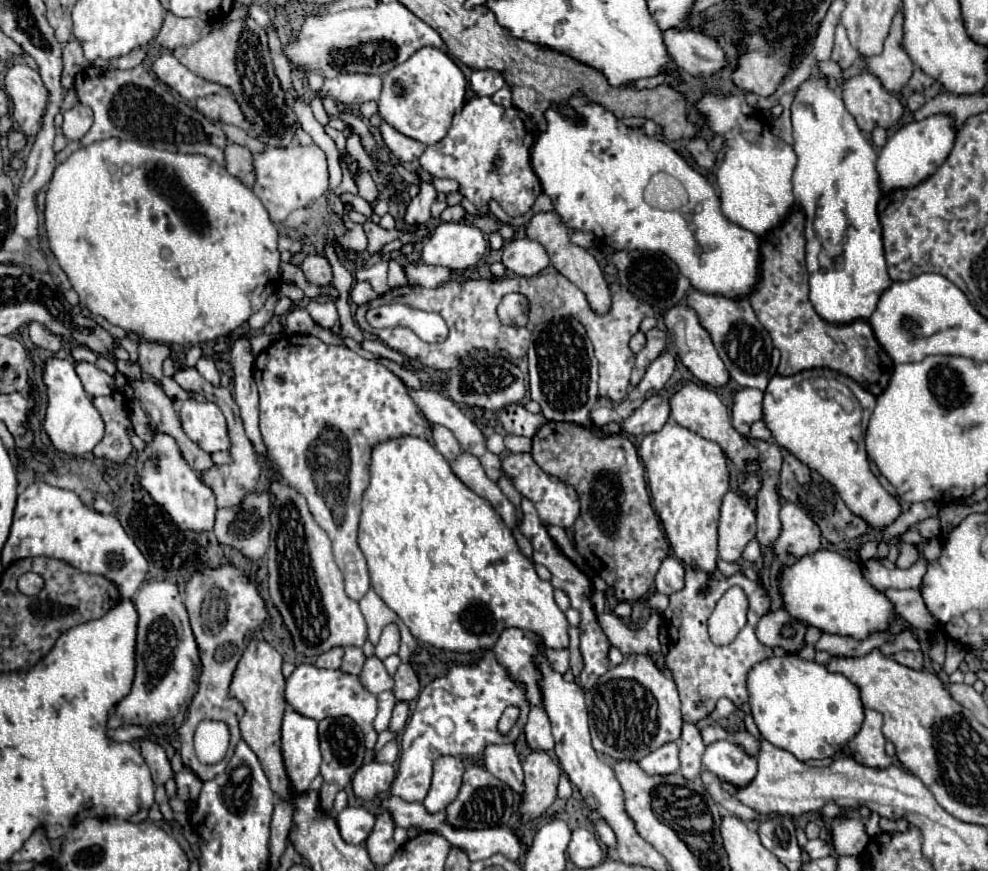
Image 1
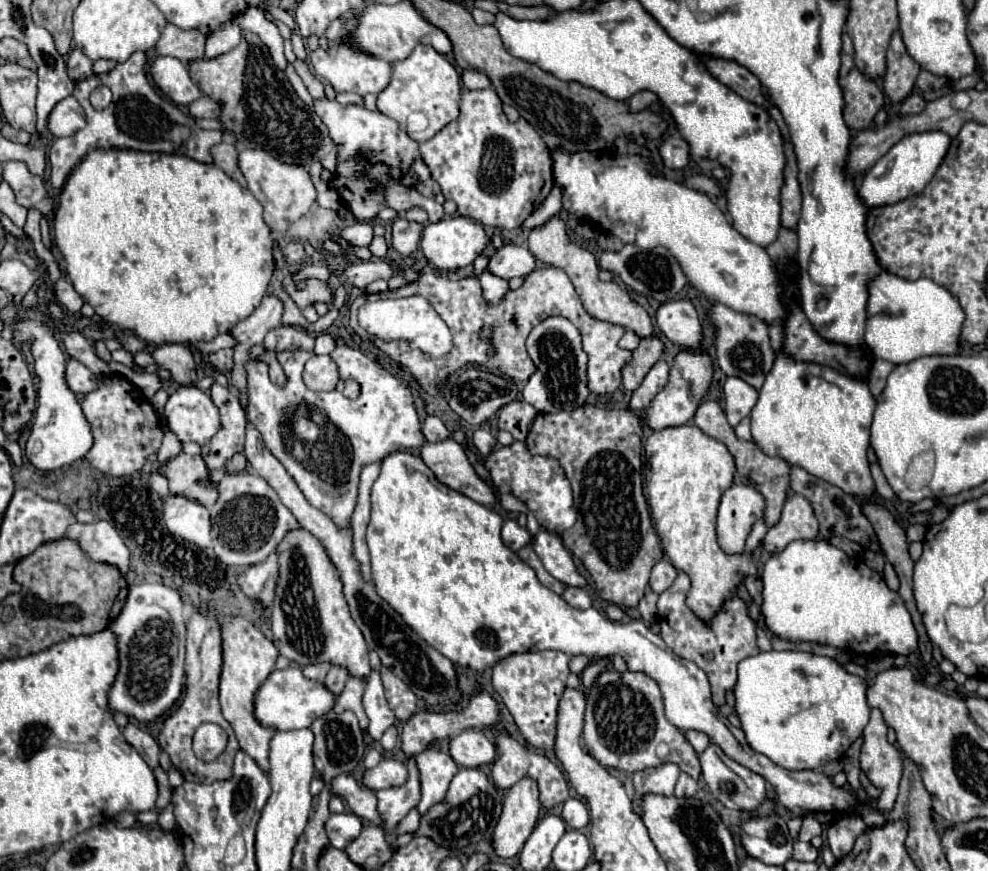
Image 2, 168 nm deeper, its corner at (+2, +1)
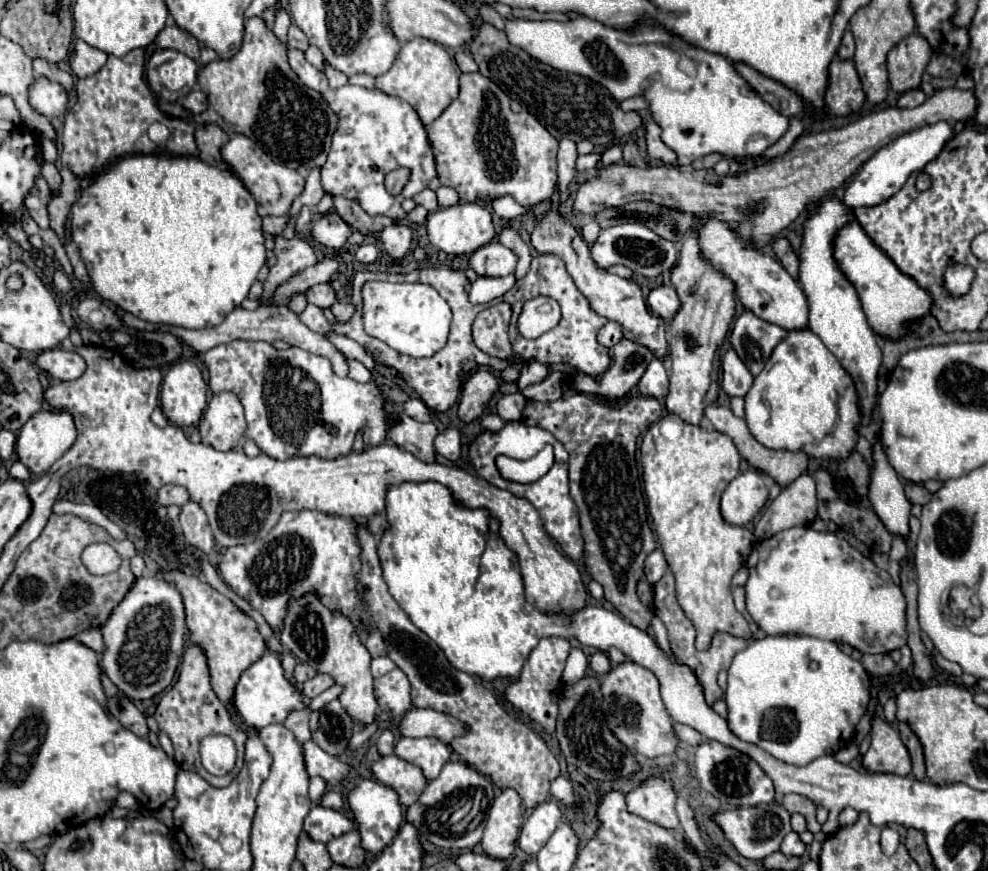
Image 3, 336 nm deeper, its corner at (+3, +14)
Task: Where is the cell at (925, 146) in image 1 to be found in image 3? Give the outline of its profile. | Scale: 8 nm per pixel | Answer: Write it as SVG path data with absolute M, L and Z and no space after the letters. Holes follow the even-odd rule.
M936 122L936 124L928 124L928 126L922 126L922 128L916 128L912 132L898 136L888 146L880 148L870 160L866 160L860 172L848 182L846 192L844 192L844 204L850 208L876 206L888 200L888 196L896 194L914 172L918 172L918 188L926 190L930 186L930 178L924 174L924 166L940 154L940 148L944 148L946 140L952 134L954 132L948 122Z

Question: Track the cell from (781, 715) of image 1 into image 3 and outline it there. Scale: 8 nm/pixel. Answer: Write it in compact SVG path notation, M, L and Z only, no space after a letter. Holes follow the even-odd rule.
M766 636L740 650L728 668L728 726L744 740L764 748L774 758L804 766L820 756L836 754L852 736L870 702L870 676L864 666L846 656L834 642L812 636Z

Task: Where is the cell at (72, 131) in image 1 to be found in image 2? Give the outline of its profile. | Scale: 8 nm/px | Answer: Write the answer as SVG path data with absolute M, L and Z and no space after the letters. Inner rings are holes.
M73 97L61 99L47 117L47 129L55 137L67 137L85 127L85 113Z

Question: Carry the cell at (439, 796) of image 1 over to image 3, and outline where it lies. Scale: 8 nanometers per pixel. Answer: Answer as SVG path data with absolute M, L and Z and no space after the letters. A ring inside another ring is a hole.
M400 738L394 754L402 760L422 768L426 780L434 780L442 766L450 760L450 748L438 738Z

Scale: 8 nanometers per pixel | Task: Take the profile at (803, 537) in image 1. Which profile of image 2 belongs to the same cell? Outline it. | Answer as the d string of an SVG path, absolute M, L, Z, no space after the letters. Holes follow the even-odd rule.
M799 493L791 495L783 507L781 519L767 531L767 545L763 537L763 549L769 553L779 553L787 543L795 539L815 539L819 533L813 507Z

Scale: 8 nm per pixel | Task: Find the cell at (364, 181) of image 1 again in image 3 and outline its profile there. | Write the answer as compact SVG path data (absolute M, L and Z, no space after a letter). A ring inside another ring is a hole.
M262 18L246 20L242 46L232 58L218 58L208 62L206 66L200 66L198 86L208 96L208 110L196 116L196 122L218 124L224 130L230 130L228 134L244 134L258 146L262 146L264 152L268 152L268 156L272 156L272 160L280 164L288 164L298 170L312 170L324 166L326 156L330 152L330 138L336 130L336 114L328 108L326 100L318 92L300 84L298 76L288 66L286 46L272 34L270 28L266 28Z

